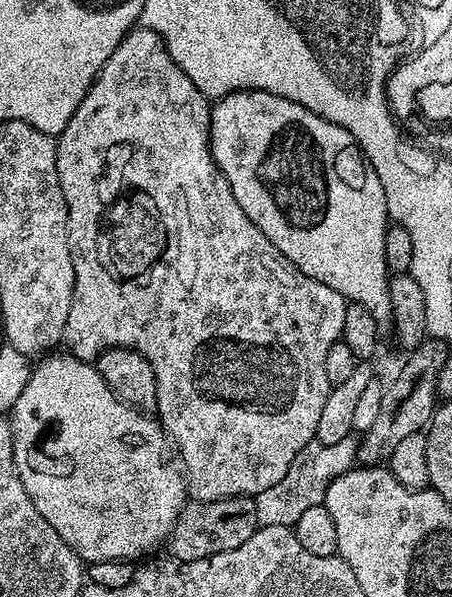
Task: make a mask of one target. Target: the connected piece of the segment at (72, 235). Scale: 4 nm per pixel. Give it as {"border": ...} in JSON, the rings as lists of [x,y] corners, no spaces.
{"border":[[[135,28],[123,36],[116,52],[112,52],[112,56],[108,56],[104,68],[98,74],[98,79],[90,86],[90,90],[84,96],[80,108],[76,108],[72,120],[68,120],[68,128],[64,128],[64,132],[57,135],[56,138],[58,148],[56,152],[56,172],[60,176],[60,188],[64,192],[64,200],[68,208],[68,244],[70,245],[72,268],[74,269],[72,308],[68,308],[68,324],[64,324],[62,342],[65,349],[82,362],[93,363],[99,354],[103,354],[111,346],[119,346],[129,350],[139,350],[148,360],[148,364],[152,364],[152,372],[156,372],[156,388],[158,389],[156,414],[160,419],[162,429],[166,431],[167,439],[172,443],[173,449],[175,446],[178,449],[179,456],[182,457],[180,466],[184,471],[186,492],[195,502],[211,502],[212,500],[231,498],[241,494],[257,496],[260,492],[264,492],[264,488],[272,488],[272,484],[277,484],[284,477],[284,472],[288,472],[288,468],[292,464],[292,460],[296,460],[296,452],[300,452],[300,448],[304,448],[310,442],[315,441],[316,423],[320,421],[320,411],[324,408],[324,400],[328,400],[332,389],[328,380],[328,372],[324,368],[324,360],[328,356],[328,348],[332,348],[332,344],[336,344],[342,337],[344,312],[348,305],[346,298],[340,296],[340,292],[335,292],[333,288],[328,288],[328,284],[320,284],[320,280],[312,280],[312,276],[304,276],[304,272],[300,272],[300,268],[296,268],[296,264],[292,264],[292,260],[288,260],[288,256],[284,256],[284,252],[280,252],[280,248],[276,248],[276,244],[272,244],[272,240],[268,240],[268,236],[264,236],[264,232],[260,232],[260,228],[256,228],[256,224],[252,224],[252,220],[248,220],[244,208],[240,208],[240,204],[236,204],[236,196],[232,196],[232,188],[220,172],[218,165],[214,163],[214,157],[210,151],[211,109],[211,103],[200,92],[200,88],[196,84],[192,84],[192,80],[188,80],[188,76],[182,71],[181,65],[176,60],[172,60],[172,56],[166,51],[166,43],[163,42],[162,37],[151,30]]]}

